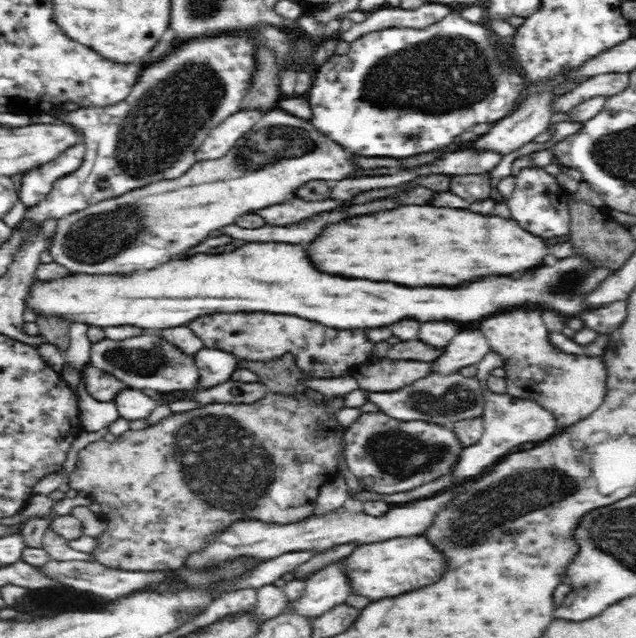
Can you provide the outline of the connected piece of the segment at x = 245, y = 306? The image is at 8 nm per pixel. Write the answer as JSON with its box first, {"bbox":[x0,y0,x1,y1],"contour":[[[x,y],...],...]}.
{"bbox":[25,243,614,329],"contour":[[[245,243],[231,253],[221,255],[189,255],[187,259],[169,261],[157,269],[137,271],[127,275],[87,275],[75,273],[51,281],[37,281],[29,287],[25,305],[43,317],[61,317],[71,323],[85,323],[93,327],[115,327],[115,325],[135,325],[141,329],[165,329],[191,323],[201,315],[213,313],[293,313],[309,321],[321,321],[323,325],[335,329],[357,329],[357,327],[385,327],[403,317],[417,317],[419,321],[477,321],[495,313],[497,309],[507,309],[513,305],[539,303],[571,317],[581,311],[583,296],[591,291],[605,276],[614,273],[605,266],[595,266],[584,256],[571,256],[559,261],[555,267],[541,267],[531,275],[531,279],[513,281],[481,281],[481,285],[469,285],[469,289],[409,289],[393,283],[377,283],[369,279],[347,279],[317,269],[303,245],[287,243]]]}

